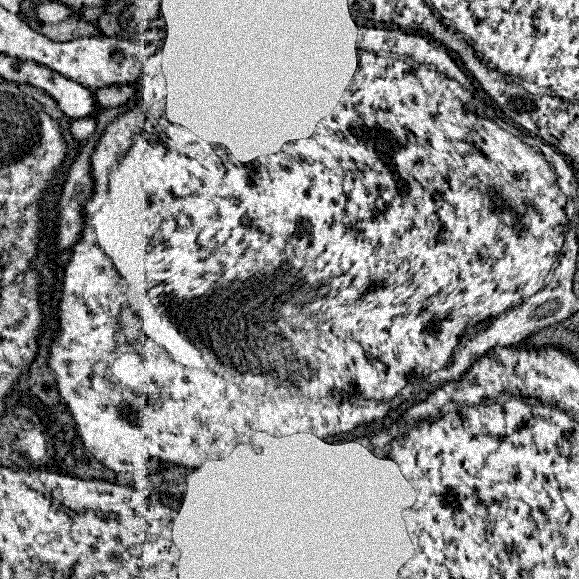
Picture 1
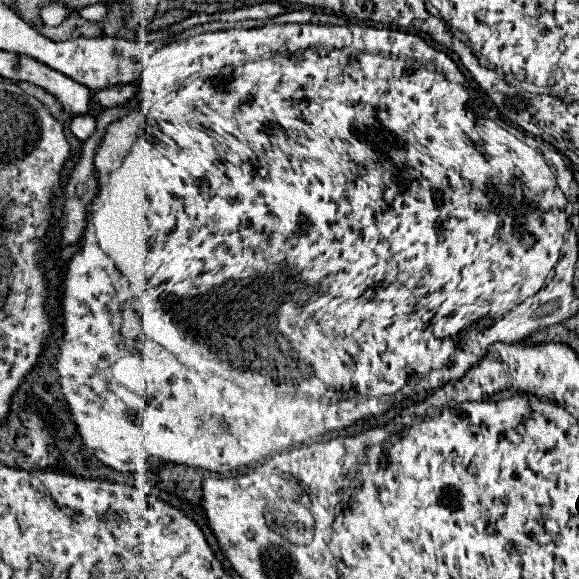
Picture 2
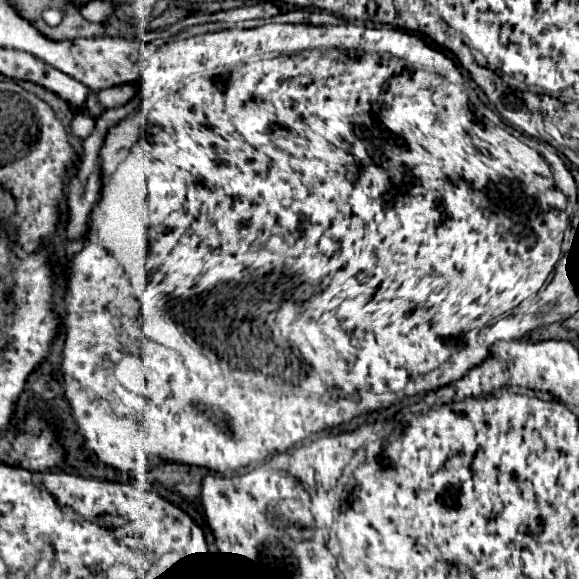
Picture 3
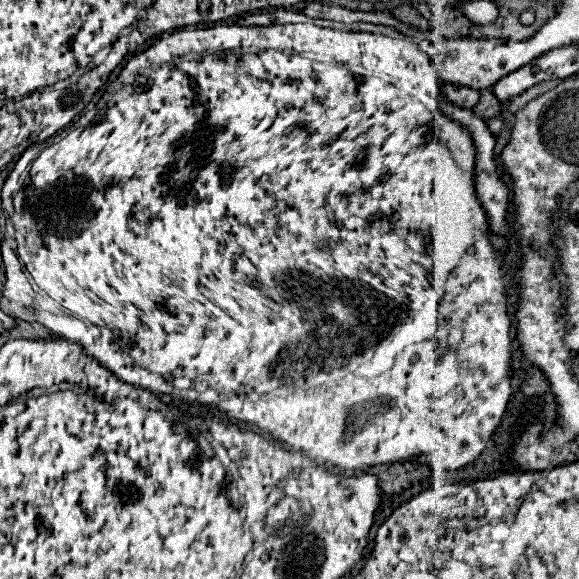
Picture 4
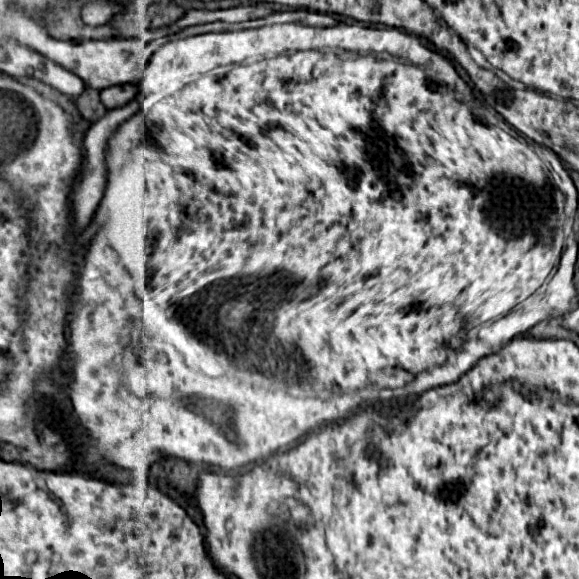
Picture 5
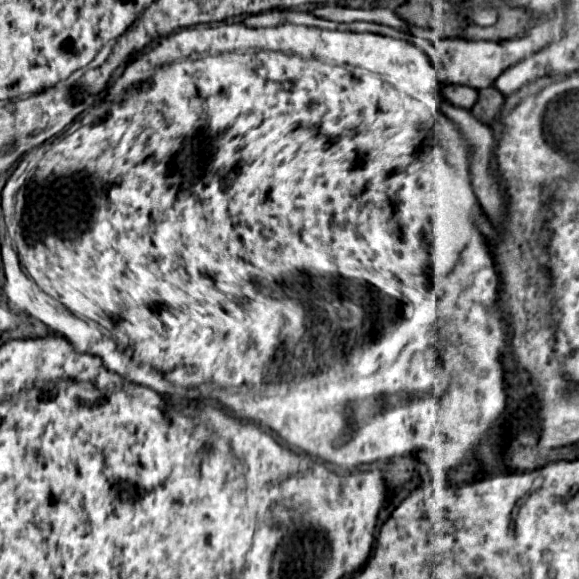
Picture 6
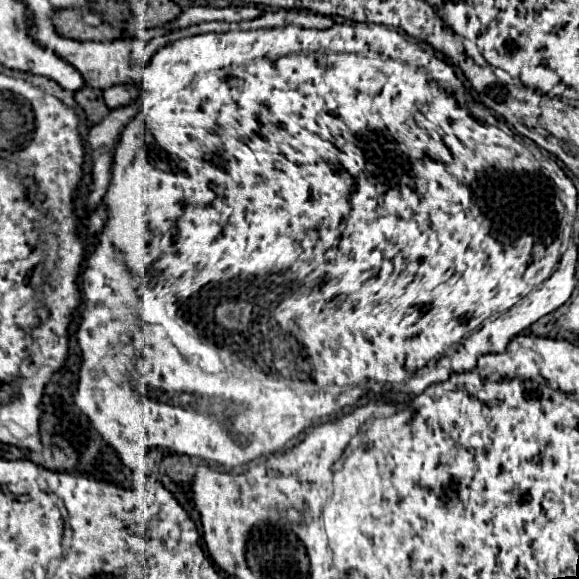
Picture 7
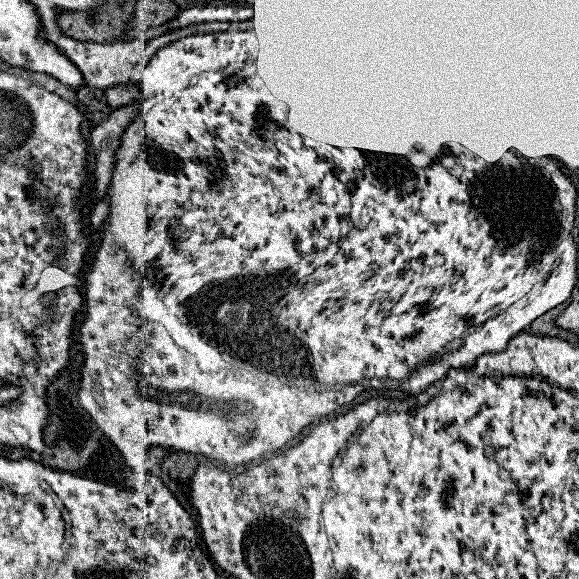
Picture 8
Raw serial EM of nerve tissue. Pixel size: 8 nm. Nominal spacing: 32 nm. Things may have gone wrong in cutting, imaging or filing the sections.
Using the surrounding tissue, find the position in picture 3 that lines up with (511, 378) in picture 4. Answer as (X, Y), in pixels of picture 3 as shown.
(67, 378)

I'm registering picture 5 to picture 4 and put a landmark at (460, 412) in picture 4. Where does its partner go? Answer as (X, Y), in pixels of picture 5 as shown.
(118, 412)

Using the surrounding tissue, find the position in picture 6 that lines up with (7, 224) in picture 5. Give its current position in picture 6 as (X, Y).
(571, 224)

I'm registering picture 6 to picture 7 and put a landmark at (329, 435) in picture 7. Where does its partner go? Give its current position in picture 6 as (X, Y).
(249, 435)

